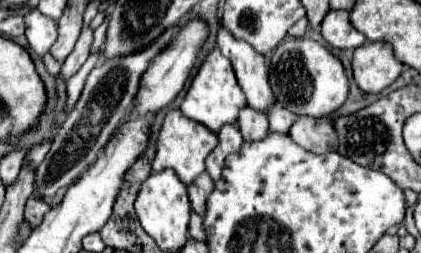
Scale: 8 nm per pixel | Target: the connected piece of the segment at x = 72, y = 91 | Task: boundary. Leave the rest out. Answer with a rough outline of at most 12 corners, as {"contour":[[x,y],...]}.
{"contour":[[101,54],[91,56],[67,84],[65,110],[75,108],[87,74],[95,68]]}

